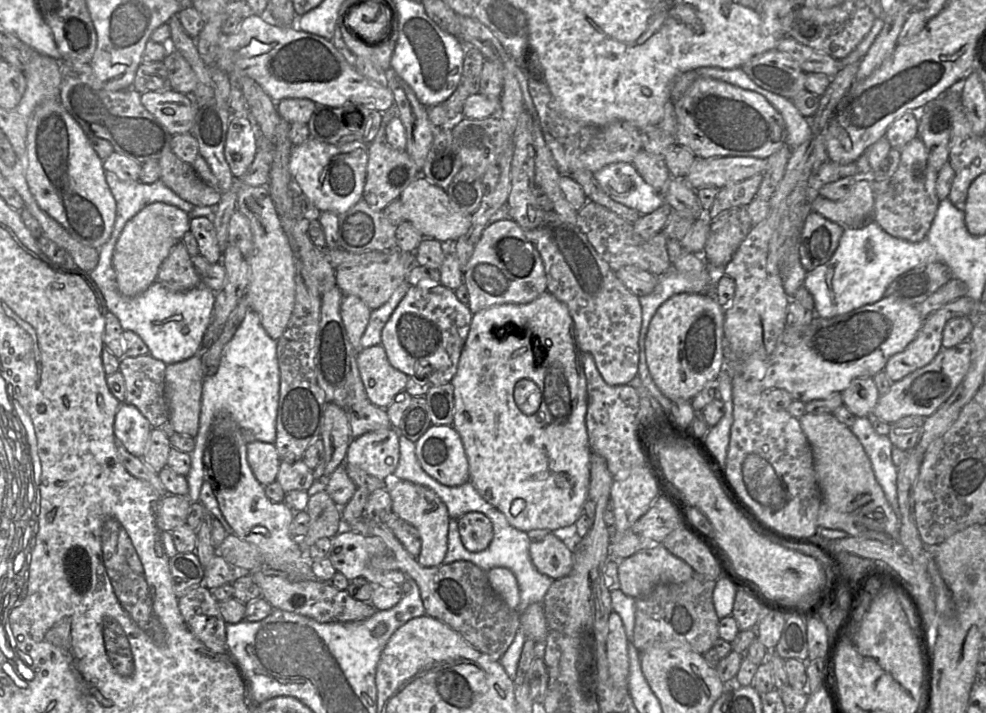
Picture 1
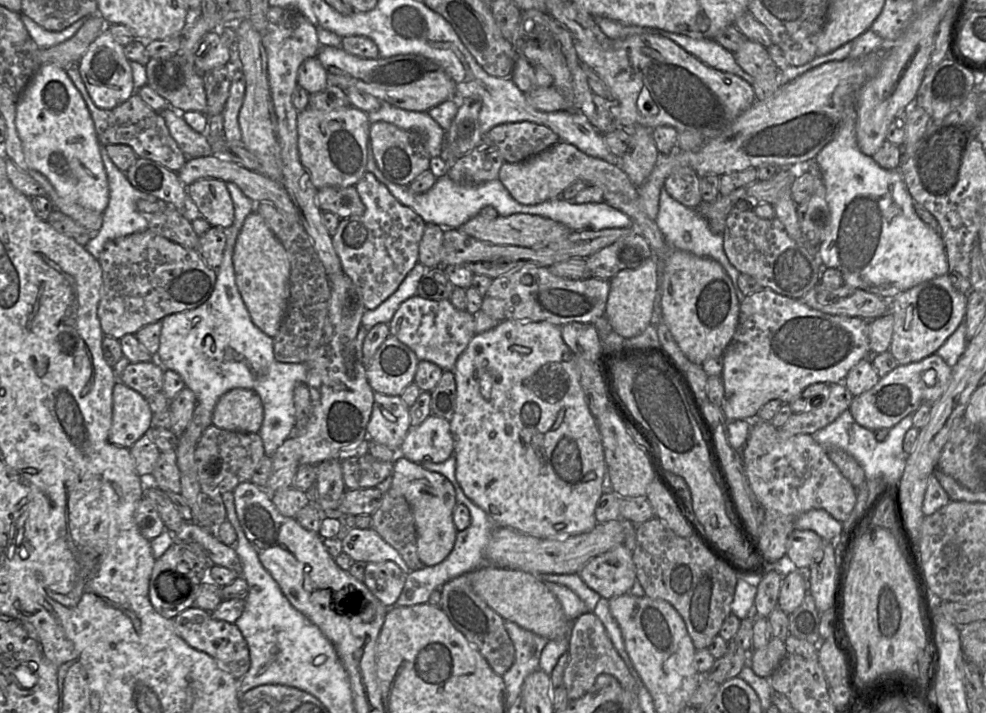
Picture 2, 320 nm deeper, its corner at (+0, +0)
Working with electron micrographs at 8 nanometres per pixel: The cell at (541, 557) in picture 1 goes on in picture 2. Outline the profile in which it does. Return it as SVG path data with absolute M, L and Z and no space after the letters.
M624 544L617 545L588 561L578 575L591 590L607 600L629 593L636 581L632 555Z

